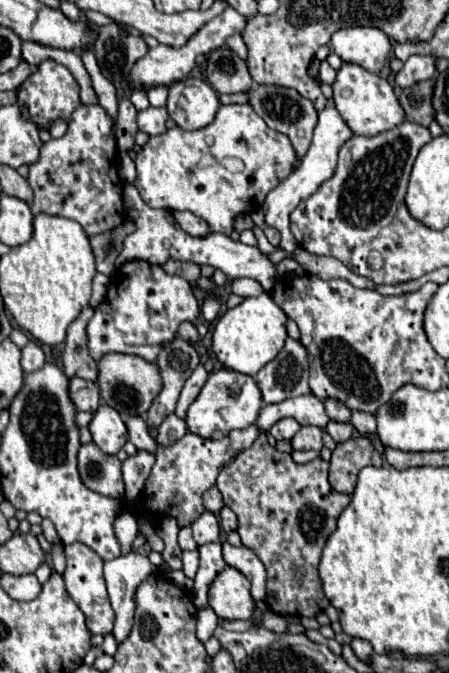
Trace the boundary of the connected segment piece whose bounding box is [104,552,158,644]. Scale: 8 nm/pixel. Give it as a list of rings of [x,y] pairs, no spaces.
[[[130,552],[128,556],[118,556],[114,560],[104,562],[104,578],[108,586],[110,604],[116,614],[114,622],[114,638],[116,642],[124,642],[132,630],[134,622],[134,592],[144,578],[158,574],[158,568],[142,554]]]

